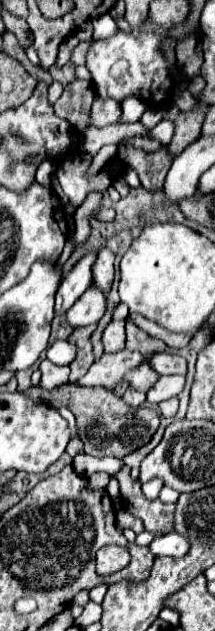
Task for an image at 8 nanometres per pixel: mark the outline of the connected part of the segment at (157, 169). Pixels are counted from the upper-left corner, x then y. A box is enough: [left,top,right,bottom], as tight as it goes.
[117,146,173,192]

